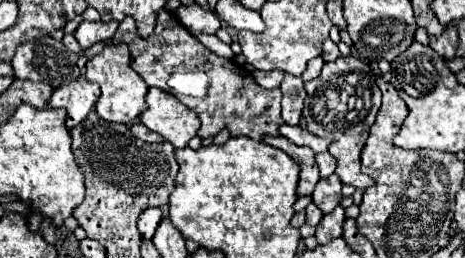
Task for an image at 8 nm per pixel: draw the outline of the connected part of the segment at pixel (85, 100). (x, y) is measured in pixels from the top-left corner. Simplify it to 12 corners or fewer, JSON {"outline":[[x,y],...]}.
{"outline":[[98,83],[56,87],[50,107],[66,107],[66,125],[78,125],[94,109]]}

